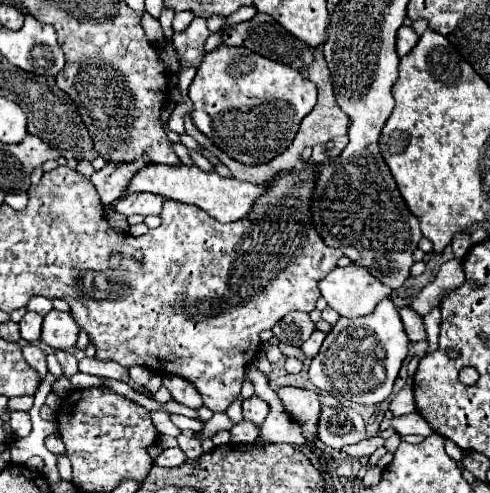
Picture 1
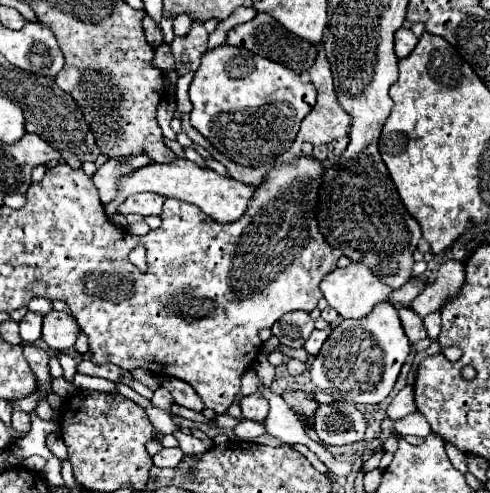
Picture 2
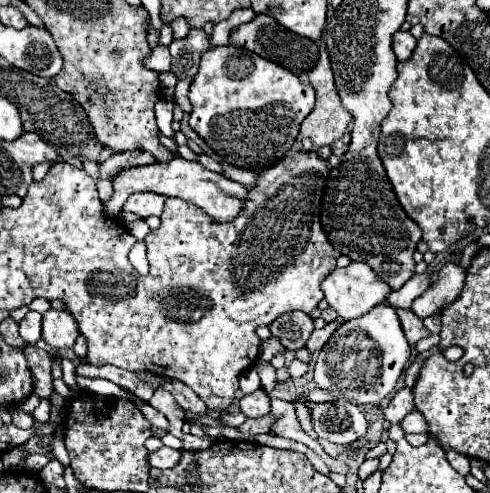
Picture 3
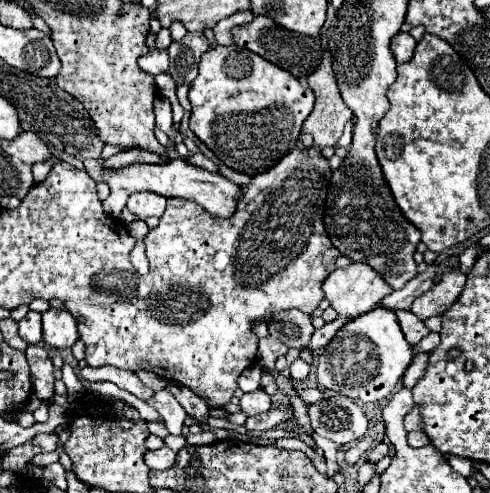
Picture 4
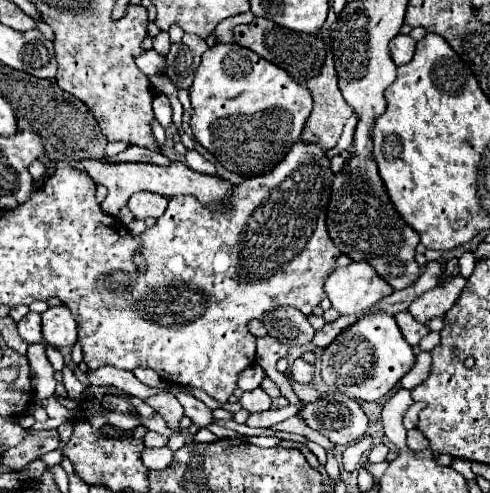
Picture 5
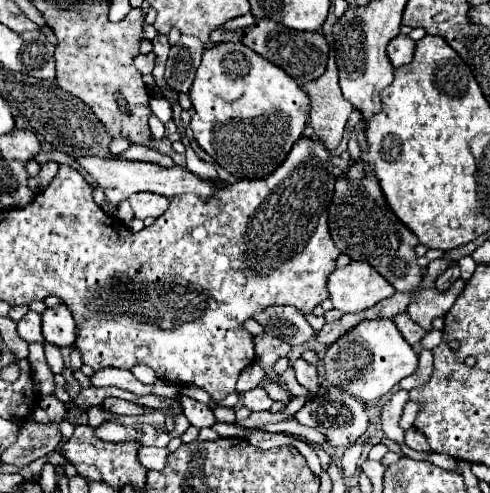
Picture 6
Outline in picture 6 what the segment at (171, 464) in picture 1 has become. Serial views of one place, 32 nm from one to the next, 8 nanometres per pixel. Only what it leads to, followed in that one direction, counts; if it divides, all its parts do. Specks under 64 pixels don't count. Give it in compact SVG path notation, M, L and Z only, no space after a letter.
M142 446L138 456L140 456L140 464L144 468L148 468L148 470L162 470L168 464L170 450L168 448L146 448L146 446Z

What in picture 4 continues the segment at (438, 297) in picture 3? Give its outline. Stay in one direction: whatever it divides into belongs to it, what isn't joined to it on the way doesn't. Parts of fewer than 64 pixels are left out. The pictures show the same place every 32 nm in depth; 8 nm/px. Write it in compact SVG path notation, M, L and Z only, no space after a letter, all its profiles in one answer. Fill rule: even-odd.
M446 266L440 274L440 280L434 284L434 288L414 300L412 312L420 320L442 314L450 304L454 304L458 300L460 292L464 288L464 282L466 282L466 276L462 274L460 268ZM426 304L428 304L428 308L426 308Z

